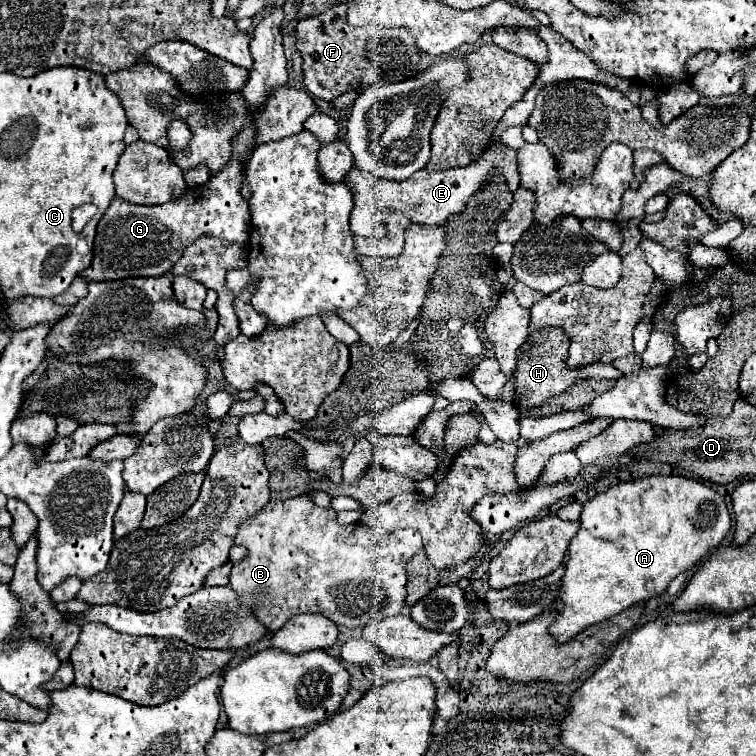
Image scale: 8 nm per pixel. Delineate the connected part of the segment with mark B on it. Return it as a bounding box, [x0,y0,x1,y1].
[230,494,422,632]

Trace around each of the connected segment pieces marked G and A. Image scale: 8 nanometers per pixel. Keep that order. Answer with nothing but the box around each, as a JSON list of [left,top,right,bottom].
[[82,128,254,282],[548,476,730,644]]

